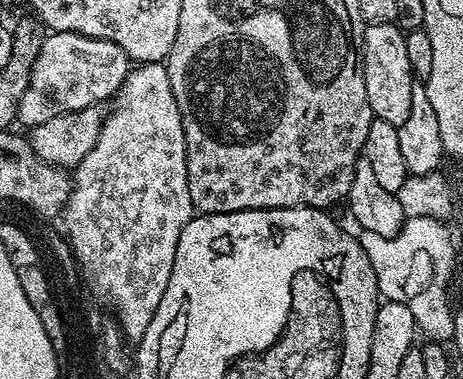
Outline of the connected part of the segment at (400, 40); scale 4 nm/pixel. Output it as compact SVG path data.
M394 23L368 24L361 38L361 64L365 79L365 96L369 98L371 116L376 121L400 125L409 116L413 100L413 87L417 78L409 67L405 48L407 33Z

